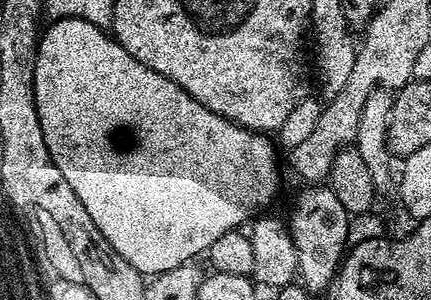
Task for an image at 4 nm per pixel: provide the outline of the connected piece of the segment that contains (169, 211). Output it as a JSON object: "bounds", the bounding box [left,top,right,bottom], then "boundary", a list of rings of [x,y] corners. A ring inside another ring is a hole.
{"bounds":[35,19,279,277],"boundary":[[[55,19],[52,24],[48,31],[46,28],[42,32],[35,65],[35,107],[39,110],[45,145],[57,169],[61,169],[65,181],[69,181],[73,193],[81,197],[81,205],[85,205],[89,217],[93,217],[93,225],[101,229],[105,241],[109,241],[109,245],[113,245],[113,249],[121,253],[121,257],[125,257],[125,261],[129,261],[129,265],[133,265],[140,275],[154,277],[169,269],[177,269],[183,263],[198,260],[198,255],[200,258],[209,245],[217,241],[217,237],[242,228],[243,222],[246,224],[260,214],[259,207],[267,207],[274,201],[279,191],[279,155],[275,152],[276,144],[270,134],[251,131],[240,123],[213,113],[213,109],[201,105],[201,101],[181,89],[181,85],[169,81],[169,77],[149,69],[149,65],[141,65],[141,61],[130,55],[104,28],[84,19]]]}

